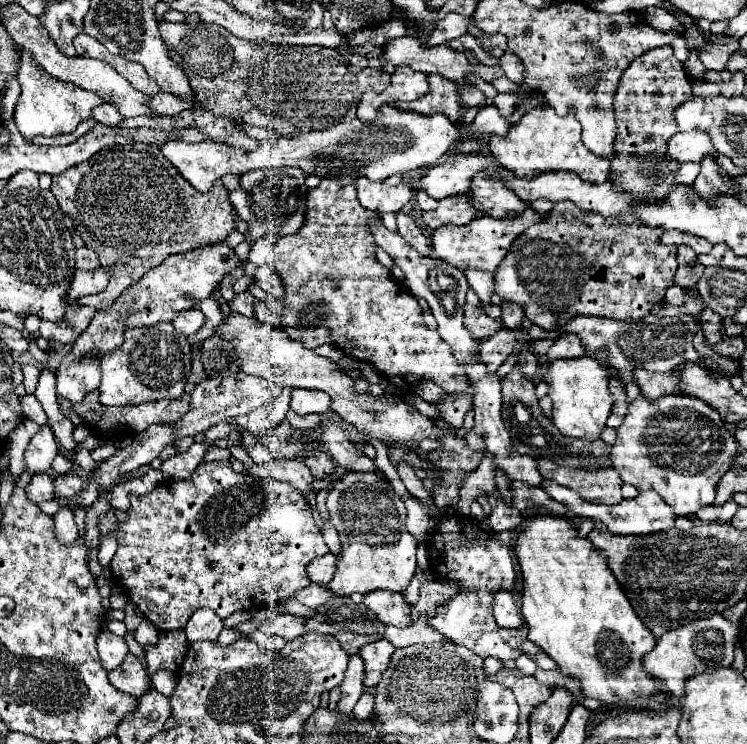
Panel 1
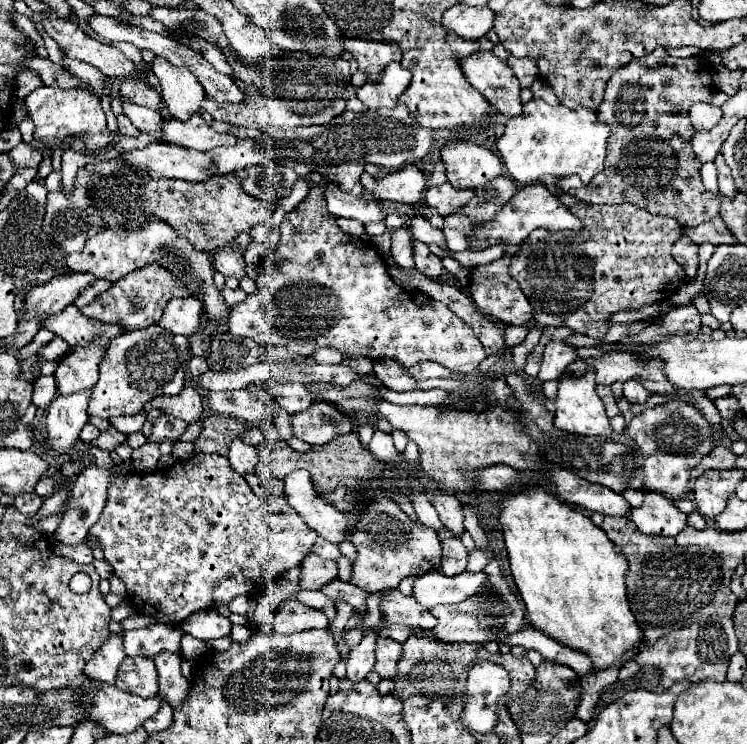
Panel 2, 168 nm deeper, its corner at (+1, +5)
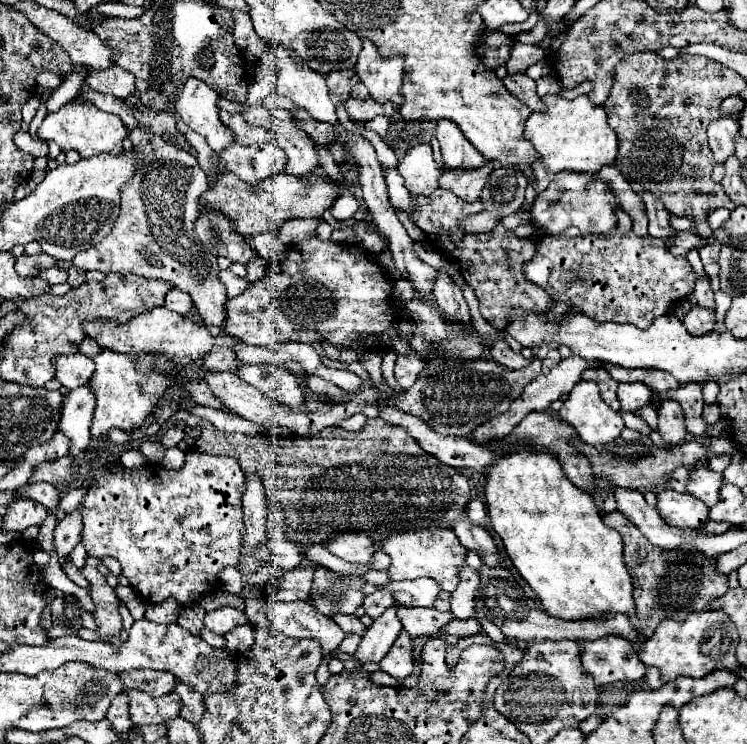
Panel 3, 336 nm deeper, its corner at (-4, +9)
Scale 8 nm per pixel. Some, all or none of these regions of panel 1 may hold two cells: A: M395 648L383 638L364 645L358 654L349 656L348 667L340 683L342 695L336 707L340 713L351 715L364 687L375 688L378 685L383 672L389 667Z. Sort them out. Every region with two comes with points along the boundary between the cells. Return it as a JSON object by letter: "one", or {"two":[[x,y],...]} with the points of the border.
{"A":{"two":[[357,654],[363,661],[364,686]]}}

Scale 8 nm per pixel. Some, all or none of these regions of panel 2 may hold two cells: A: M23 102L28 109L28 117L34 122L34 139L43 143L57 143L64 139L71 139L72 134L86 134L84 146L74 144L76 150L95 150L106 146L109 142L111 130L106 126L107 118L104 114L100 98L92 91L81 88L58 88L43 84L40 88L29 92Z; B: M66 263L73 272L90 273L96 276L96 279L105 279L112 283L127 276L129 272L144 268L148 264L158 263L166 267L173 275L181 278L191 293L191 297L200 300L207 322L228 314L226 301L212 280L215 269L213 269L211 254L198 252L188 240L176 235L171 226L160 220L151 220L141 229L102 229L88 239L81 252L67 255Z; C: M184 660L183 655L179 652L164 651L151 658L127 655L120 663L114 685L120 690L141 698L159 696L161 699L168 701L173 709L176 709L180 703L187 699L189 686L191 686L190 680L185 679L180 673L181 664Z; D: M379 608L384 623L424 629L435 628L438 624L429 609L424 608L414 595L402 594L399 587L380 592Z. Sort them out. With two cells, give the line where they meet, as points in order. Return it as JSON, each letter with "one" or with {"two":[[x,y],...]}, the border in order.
{"A":"one","B":"one","C":{"two":[[151,658],[157,673],[158,695]]},"D":"one"}

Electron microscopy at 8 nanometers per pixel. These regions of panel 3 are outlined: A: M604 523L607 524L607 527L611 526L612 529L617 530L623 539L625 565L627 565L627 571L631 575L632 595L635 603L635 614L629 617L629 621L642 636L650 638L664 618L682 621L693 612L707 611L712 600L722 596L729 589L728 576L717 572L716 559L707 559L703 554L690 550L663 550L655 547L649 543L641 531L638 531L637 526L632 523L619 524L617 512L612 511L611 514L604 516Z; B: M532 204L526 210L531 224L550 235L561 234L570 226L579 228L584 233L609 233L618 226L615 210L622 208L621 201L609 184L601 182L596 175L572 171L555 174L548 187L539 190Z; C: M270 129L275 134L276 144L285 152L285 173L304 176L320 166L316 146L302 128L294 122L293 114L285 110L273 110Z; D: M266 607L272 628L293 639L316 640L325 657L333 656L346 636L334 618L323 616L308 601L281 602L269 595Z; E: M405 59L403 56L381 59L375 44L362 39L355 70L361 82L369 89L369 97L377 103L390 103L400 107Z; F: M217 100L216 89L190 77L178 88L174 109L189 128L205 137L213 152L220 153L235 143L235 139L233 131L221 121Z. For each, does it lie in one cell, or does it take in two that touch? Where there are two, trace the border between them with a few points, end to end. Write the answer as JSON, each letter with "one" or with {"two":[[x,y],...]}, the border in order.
{"A":"one","B":"one","C":"one","D":"one","E":"one","F":"one"}

